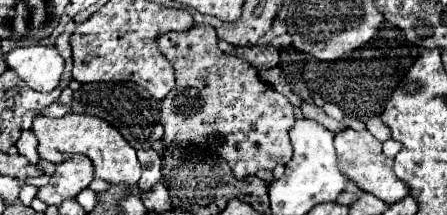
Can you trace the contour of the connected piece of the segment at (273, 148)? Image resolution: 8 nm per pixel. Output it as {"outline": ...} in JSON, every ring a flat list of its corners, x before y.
{"outline":[[194,25,184,33,170,31,158,39,158,47,176,71,176,87,166,99,162,99,162,125,166,129,164,147,174,141,206,145,228,161,236,177,254,175,258,169,274,169,276,165,286,165,292,159,288,131,296,123,294,105,282,93,264,83,258,77,258,71,244,59,222,53,218,49,216,31,210,25]]}

